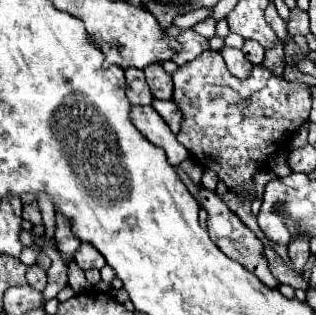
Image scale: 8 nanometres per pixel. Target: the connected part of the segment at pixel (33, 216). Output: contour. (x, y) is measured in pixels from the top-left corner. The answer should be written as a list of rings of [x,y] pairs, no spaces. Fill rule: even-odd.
[[[31,202],[29,206],[23,206],[23,218],[29,220],[33,226],[43,224],[43,220],[41,220],[41,210],[39,210],[37,202]]]

